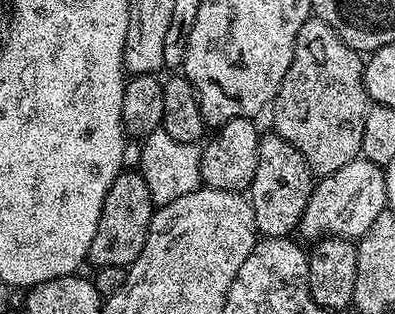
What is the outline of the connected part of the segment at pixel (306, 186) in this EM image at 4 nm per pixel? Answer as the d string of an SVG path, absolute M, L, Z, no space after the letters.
M275 133L268 134L262 134L259 141L259 165L255 165L255 177L247 198L253 206L258 232L271 239L284 239L300 228L307 201L315 186L315 176L303 153L299 153L291 141L283 141L283 137Z

